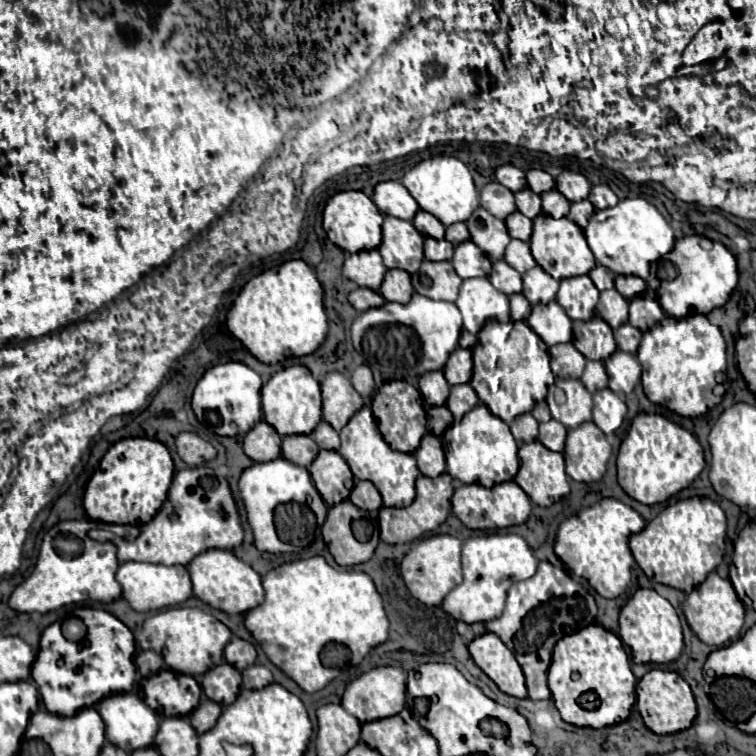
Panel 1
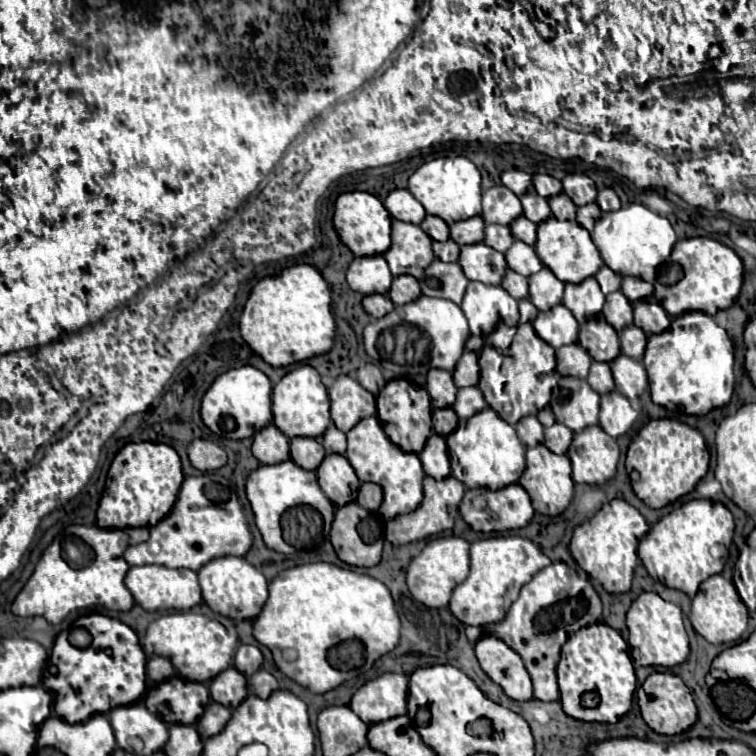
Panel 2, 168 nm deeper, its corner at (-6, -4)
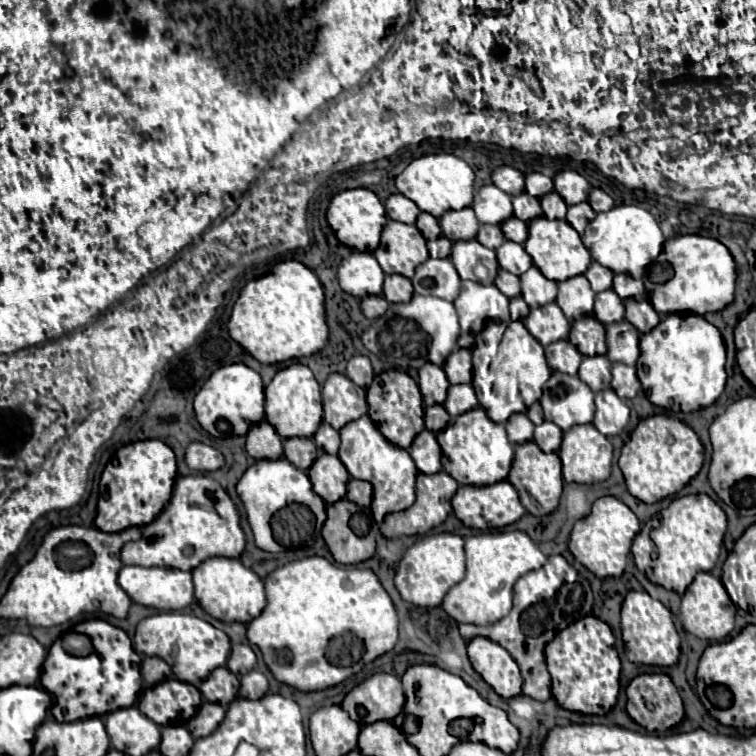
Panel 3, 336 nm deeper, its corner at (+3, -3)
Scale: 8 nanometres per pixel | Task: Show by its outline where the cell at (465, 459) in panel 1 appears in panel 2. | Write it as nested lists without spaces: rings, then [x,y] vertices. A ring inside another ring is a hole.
[[[486,407],[482,413],[476,413],[466,421],[466,427],[456,429],[446,437],[452,475],[462,481],[466,487],[486,487],[502,489],[520,479],[526,467],[526,447],[516,437],[516,431],[506,423],[494,409]]]

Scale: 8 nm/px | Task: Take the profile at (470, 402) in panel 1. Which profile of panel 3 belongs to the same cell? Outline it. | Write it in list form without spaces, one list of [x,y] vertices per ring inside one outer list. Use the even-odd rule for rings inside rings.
[[[459,384],[459,386],[449,386],[447,400],[443,406],[451,416],[459,416],[459,414],[465,414],[465,412],[477,408],[479,402],[477,402],[473,386]]]

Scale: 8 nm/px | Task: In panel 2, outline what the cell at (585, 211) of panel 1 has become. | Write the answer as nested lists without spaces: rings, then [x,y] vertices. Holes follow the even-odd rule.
[[[590,203],[590,205],[578,207],[578,217],[576,217],[576,221],[578,221],[578,223],[584,227],[584,229],[592,231],[594,223],[596,223],[600,217],[602,217],[602,211],[600,211],[600,207],[598,207],[596,203]]]

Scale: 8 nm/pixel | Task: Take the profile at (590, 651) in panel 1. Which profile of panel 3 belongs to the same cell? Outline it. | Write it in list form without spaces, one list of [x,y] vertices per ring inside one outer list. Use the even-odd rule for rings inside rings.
[[[585,616],[561,630],[547,646],[545,658],[551,672],[551,694],[561,708],[581,714],[599,714],[615,706],[619,694],[621,660],[611,628],[595,616]]]

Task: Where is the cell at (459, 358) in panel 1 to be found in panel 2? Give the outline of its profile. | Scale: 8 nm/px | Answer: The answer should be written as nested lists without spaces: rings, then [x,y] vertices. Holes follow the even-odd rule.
[[[464,351],[462,357],[456,363],[456,369],[452,371],[454,383],[458,387],[470,387],[478,385],[480,379],[480,367],[478,367],[478,355],[472,351]]]

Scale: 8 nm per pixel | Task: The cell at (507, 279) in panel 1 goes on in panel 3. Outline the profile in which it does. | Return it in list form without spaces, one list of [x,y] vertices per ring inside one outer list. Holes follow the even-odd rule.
[[[499,270],[497,278],[495,278],[495,286],[507,296],[507,298],[515,298],[521,294],[521,286],[519,286],[519,278],[511,272]]]

